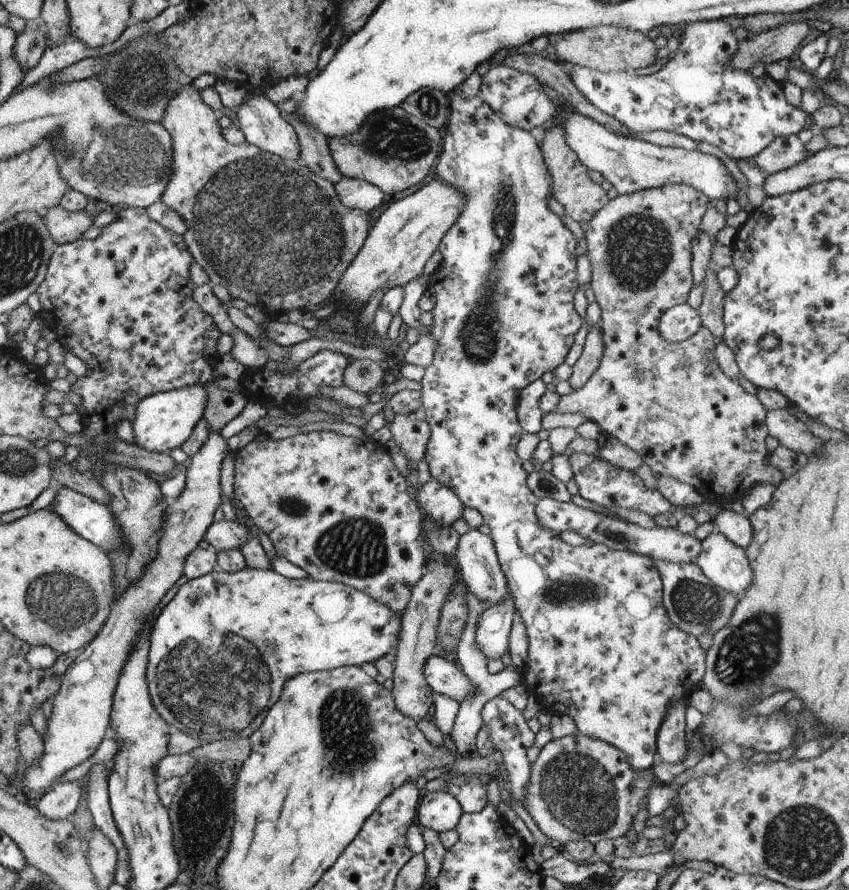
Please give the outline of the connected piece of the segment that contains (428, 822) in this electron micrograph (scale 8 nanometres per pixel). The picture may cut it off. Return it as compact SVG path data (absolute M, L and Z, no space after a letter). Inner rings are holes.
M447 791L425 792L416 806L415 823L437 834L455 828L462 810L459 803Z

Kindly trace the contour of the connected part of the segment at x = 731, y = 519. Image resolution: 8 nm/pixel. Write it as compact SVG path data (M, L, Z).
M719 509L711 517L715 530L728 538L733 544L744 549L752 537L752 526L748 517L729 509Z

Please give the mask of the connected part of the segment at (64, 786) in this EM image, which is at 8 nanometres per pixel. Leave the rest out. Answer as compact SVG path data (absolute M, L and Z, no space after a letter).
M79 780L55 784L36 802L38 813L52 821L62 821L78 807L81 791Z

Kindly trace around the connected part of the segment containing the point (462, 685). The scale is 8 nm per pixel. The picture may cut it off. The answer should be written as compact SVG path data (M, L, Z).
M429 655L423 663L422 673L427 686L433 693L452 698L458 704L474 693L472 684L461 672L457 663L449 662L441 656Z

